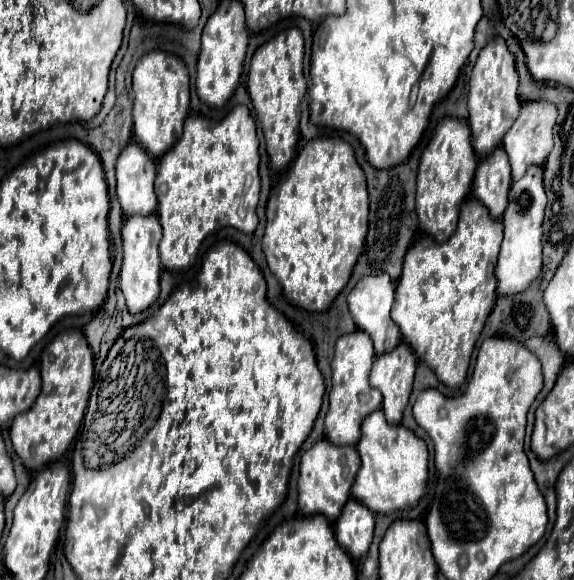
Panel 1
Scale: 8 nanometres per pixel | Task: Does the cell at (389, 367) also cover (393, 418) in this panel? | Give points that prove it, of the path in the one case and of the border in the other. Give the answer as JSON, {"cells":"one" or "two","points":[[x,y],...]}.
{"cells":"one","points":[[388,391]]}

